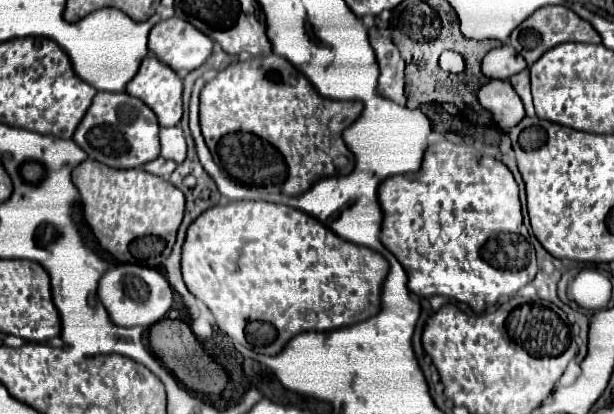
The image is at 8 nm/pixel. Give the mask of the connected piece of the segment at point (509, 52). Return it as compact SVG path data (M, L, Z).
M511 46L493 48L483 58L483 64L481 64L481 70L487 78L499 78L499 80L507 80L509 76L519 74L525 68L527 68L527 62Z

